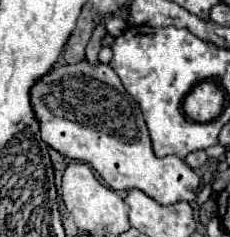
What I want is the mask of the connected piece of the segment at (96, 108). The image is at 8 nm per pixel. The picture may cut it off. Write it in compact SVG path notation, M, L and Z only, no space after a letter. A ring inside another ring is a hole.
M83 59L77 65L55 67L31 89L31 103L41 123L41 139L59 153L89 163L111 189L127 191L135 187L161 205L173 205L179 201L193 203L197 199L197 193L201 189L201 177L177 155L167 155L163 159L155 157L151 149L149 131L137 101L125 91L119 77L109 65L93 65L87 59Z

